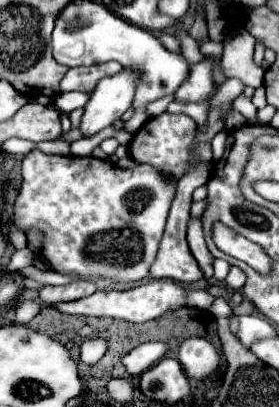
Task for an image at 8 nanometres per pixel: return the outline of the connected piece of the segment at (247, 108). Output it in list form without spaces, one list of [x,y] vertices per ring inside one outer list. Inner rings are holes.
[[[239,94],[239,96],[233,100],[231,106],[233,106],[233,110],[241,112],[249,122],[251,122],[251,118],[253,118],[253,124],[257,124],[257,122],[255,122],[255,112],[257,112],[257,108],[253,106],[251,98],[247,98],[245,94]]]

